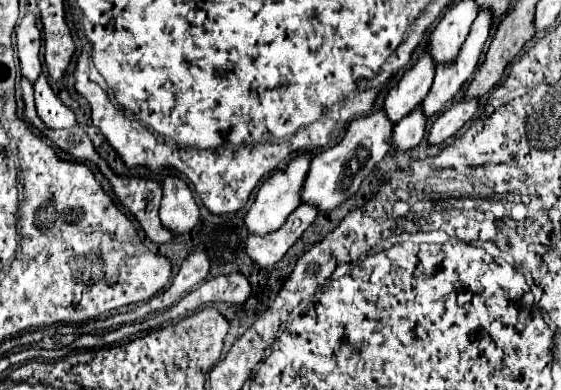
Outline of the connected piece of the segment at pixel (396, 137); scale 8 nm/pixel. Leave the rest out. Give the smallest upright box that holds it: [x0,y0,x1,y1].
[391,108,425,150]

